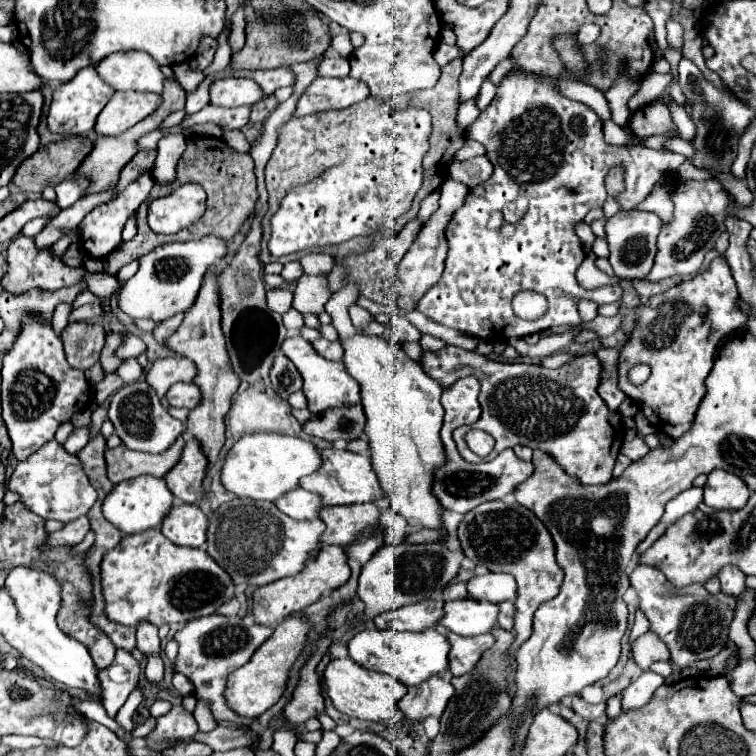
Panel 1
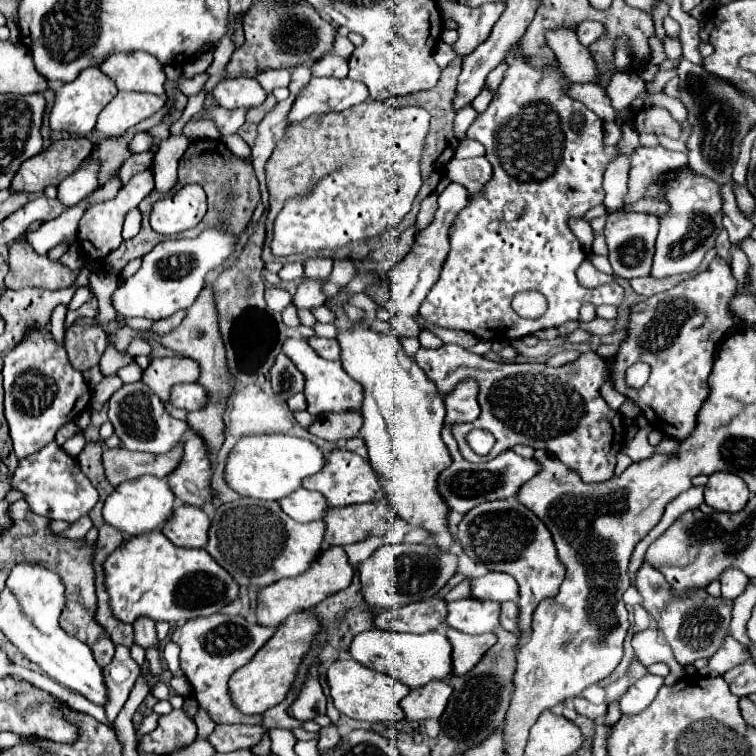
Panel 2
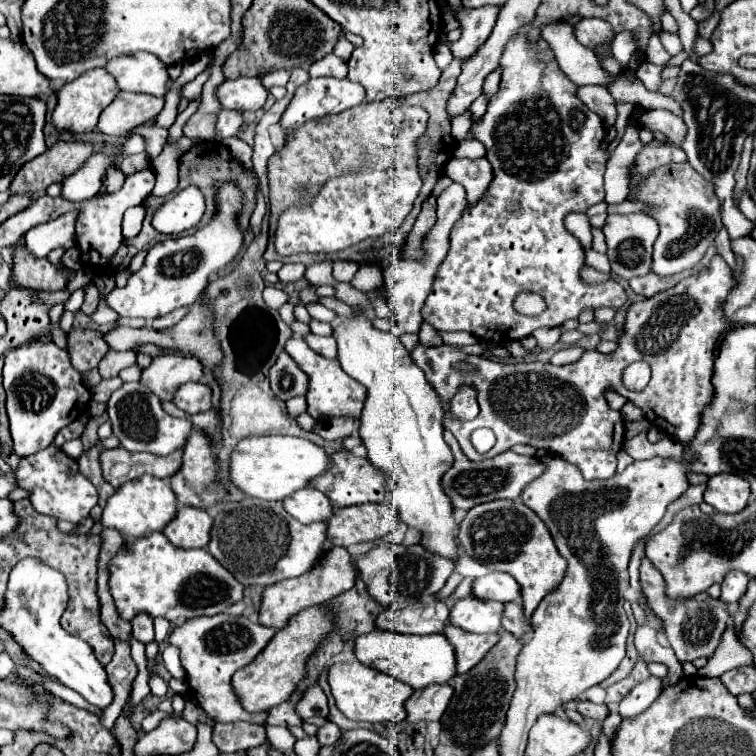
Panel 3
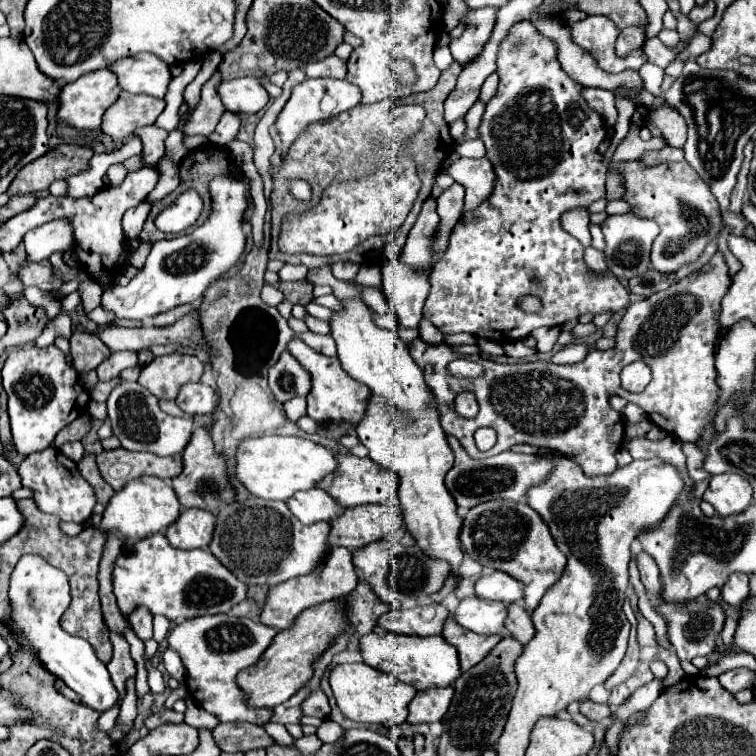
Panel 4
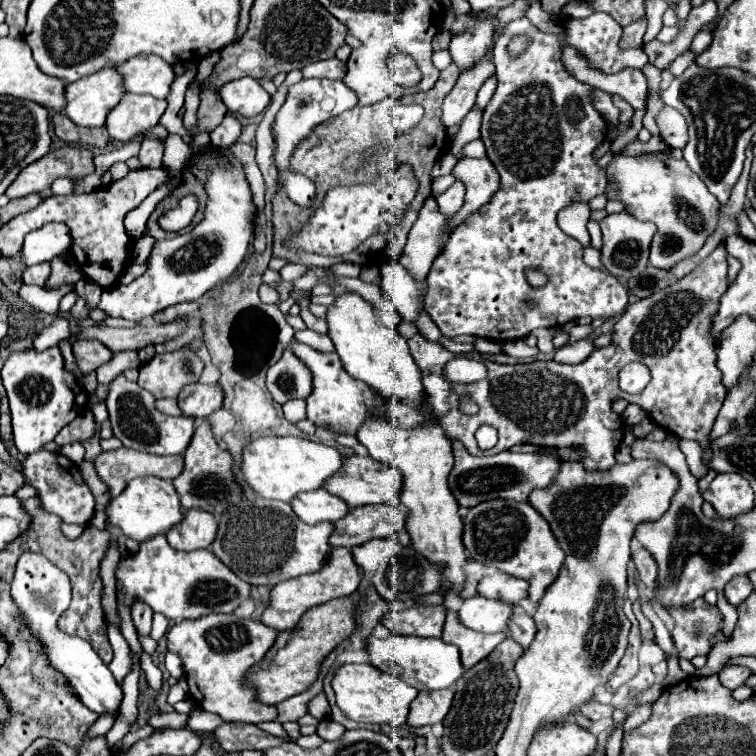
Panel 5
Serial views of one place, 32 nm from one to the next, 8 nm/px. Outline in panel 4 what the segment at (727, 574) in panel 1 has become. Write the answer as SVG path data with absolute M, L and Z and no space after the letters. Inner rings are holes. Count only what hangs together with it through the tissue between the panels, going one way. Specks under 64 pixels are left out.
M734 572L732 576L728 576L728 580L722 588L722 600L732 606L738 606L738 604L742 604L742 600L746 596L748 596L748 576L744 576L740 572Z

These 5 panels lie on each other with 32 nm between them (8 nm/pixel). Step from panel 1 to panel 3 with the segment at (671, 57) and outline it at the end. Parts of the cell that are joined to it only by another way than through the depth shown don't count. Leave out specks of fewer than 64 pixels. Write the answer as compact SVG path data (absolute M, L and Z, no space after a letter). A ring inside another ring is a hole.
M662 31L659 34L659 37L665 49L671 54L672 57L682 51L683 47L677 33Z

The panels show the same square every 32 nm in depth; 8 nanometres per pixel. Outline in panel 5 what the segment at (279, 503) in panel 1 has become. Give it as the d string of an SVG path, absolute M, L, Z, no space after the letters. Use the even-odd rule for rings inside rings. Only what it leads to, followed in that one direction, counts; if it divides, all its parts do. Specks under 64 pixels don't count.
M324 488L300 492L300 496L294 496L294 500L290 500L290 506L296 516L304 520L304 524L318 524L324 520L336 522L348 512L348 506L340 498L324 492Z

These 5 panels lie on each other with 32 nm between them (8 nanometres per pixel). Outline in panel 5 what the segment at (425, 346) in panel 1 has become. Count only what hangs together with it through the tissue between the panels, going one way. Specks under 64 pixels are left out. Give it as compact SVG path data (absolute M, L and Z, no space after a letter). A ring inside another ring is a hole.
M422 310L420 312L420 318L416 320L416 328L418 332L426 338L426 340L432 340L432 342L438 342L442 338L442 332L436 328L436 324L430 320L430 316Z

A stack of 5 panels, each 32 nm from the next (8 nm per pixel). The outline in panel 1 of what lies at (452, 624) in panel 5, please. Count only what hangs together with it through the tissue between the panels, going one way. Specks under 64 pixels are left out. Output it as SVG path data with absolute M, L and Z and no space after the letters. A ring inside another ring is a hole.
M448 634L448 642L450 642L450 654L448 654L448 672L452 676L464 676L468 670L474 668L474 664L480 660L482 652L488 650L494 644L494 636L492 634L482 634L482 636L456 636L456 634Z

